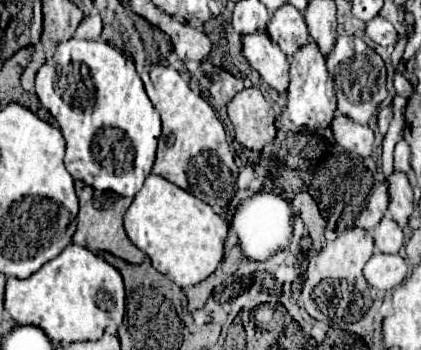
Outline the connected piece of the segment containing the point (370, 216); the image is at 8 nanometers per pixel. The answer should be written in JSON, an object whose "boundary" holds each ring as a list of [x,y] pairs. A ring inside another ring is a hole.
{"boundary":[[[386,182],[376,184],[372,196],[368,198],[368,206],[362,210],[356,226],[364,228],[364,230],[372,230],[378,226],[378,222],[382,220],[382,216],[386,214],[388,208],[388,196],[386,196]]]}

